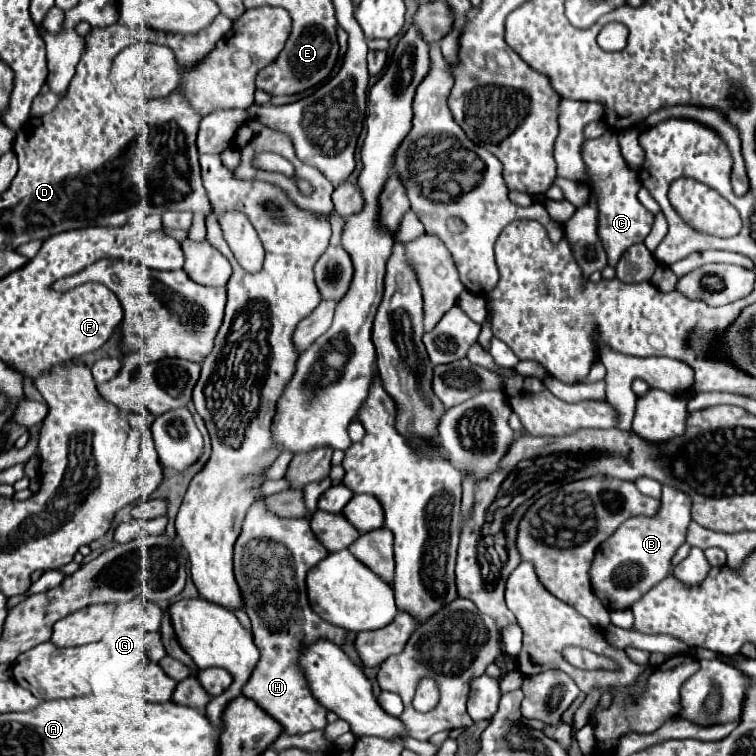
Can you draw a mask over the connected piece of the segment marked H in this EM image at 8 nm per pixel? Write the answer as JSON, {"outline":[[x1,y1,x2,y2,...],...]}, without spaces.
{"outline":[[256,497,252,507,248,509,244,525,242,525,242,533,234,545,234,575,236,575,236,583,242,591,242,609,250,617,254,643,262,653,256,669,252,671,248,683,244,685,242,695,254,699,260,707,264,707,266,713,270,713,278,723,282,723,286,735,302,735,308,731,324,729,328,725,328,721,326,721,328,709,322,703,318,703,318,699,312,695,308,681,304,677,304,671,298,665,302,647,312,645,314,641,320,641,320,639,334,641,338,647,342,647,348,637,346,629,336,627,336,625,324,621,322,617,318,617,312,611,308,597,306,597,306,573,314,565,318,565,326,555,328,555,328,549,312,533,310,519,278,517,266,509,264,497]]}

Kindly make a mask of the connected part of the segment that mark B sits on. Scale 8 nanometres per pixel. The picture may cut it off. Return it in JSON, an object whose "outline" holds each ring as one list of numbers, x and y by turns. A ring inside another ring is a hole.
{"outline":[[662,485,662,509,656,517,638,517,622,523,596,551,590,575,592,587,610,611,630,609,650,587,670,575,672,557,686,541,686,527,690,525,690,497,674,487]]}

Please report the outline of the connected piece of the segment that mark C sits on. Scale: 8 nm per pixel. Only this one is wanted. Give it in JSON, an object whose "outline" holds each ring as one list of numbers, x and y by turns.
{"outline":[[606,131,602,137,586,141,582,155,598,193,598,209,600,209,598,231,608,253,608,265,616,267,618,259,628,247,632,247,634,243,642,243,646,239,646,235,652,229,654,215,638,201,640,179,624,161,618,145,618,135,614,131]]}

